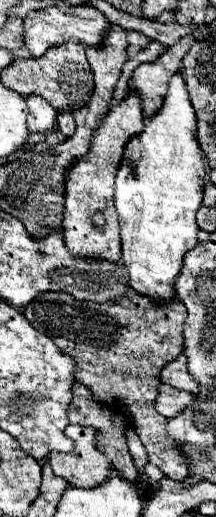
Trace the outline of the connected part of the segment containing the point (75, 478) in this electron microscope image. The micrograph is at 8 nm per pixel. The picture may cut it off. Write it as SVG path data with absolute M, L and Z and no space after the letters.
M68 425L66 435L74 439L76 447L72 453L56 453L48 455L48 463L58 477L64 477L72 487L90 489L94 485L102 485L106 477L110 477L108 459L94 447L96 429L86 429L80 425Z

